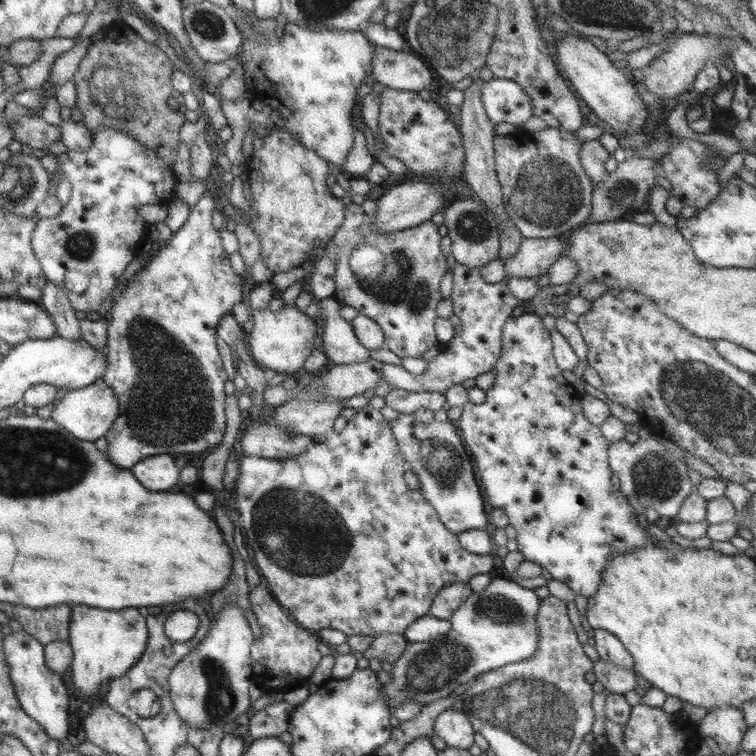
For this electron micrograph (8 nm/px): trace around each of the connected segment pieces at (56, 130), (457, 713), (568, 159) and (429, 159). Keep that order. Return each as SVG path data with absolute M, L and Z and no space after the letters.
M23 116L9 125L12 132L16 134L15 140L32 149L49 149L55 142L61 140L61 128L58 125L46 123L42 116Z
M453 706L441 712L435 720L434 734L440 736L448 747L469 749L475 744L476 733L465 711Z
M548 126L542 132L524 129L508 136L495 136L495 169L505 209L523 238L568 234L588 222L595 186L579 159L582 146L584 142L576 134Z
M386 87L379 115L381 145L390 156L404 162L419 177L454 178L465 169L463 138L456 121L435 101L423 100L416 91Z

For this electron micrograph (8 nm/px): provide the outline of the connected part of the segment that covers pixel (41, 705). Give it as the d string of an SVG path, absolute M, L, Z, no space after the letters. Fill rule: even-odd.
M12 631L4 636L4 652L22 710L42 725L52 741L61 742L70 734L70 694L61 674L50 670L45 661L45 646L26 631Z

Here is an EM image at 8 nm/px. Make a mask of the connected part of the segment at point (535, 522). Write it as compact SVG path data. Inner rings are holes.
M524 312L518 317L510 317L504 323L502 330L502 353L498 363L494 366L496 378L494 385L486 390L486 401L483 404L468 402L462 409L462 416L454 425L461 433L463 443L467 446L474 461L474 468L489 508L502 508L509 518L509 523L517 532L517 550L522 552L526 559L540 564L552 575L552 579L566 583L575 594L582 594L586 598L594 596L602 584L602 573L607 562L614 558L614 554L626 554L648 542L647 530L639 523L638 514L628 505L626 496L612 486L612 472L609 465L609 446L611 442L601 433L599 426L594 426L582 413L582 391L570 384L558 368L553 354L550 331L544 327L542 317L534 312Z

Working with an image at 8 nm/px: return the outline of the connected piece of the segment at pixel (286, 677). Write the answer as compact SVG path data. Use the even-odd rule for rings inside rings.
M257 585L250 591L250 600L252 612L262 627L262 634L255 638L251 646L251 667L256 684L277 691L299 684L303 678L308 680L322 658L317 647L319 638L311 630L302 628L293 621L283 606L278 604L273 593L268 592L268 588Z

